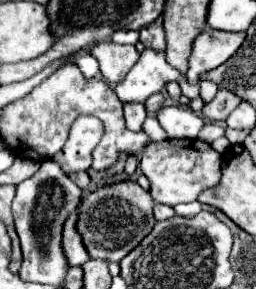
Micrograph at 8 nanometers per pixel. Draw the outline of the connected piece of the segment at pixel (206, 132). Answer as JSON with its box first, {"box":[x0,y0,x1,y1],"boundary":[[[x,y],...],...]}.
{"box":[198,124,225,144],"boundary":[[[204,124],[200,130],[198,139],[211,144],[214,140],[224,136],[225,129],[216,124]]]}

